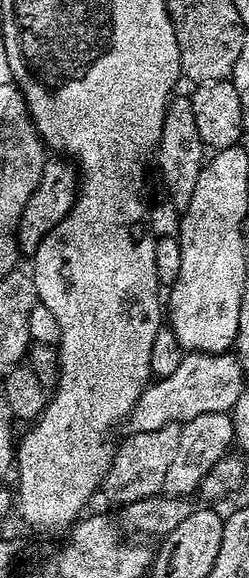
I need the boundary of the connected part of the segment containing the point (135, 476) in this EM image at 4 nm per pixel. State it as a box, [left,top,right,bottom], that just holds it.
[102,423,182,504]

